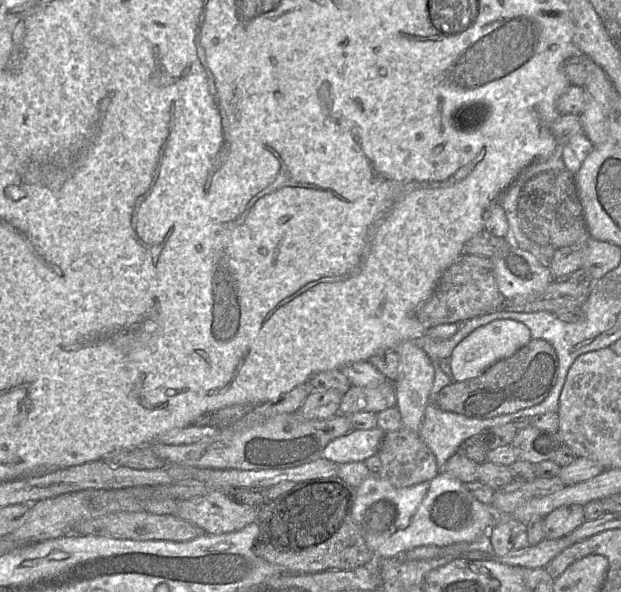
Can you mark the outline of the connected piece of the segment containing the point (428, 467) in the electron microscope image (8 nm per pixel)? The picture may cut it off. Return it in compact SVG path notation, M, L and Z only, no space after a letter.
M402 427L393 432L385 432L377 452L381 468L377 476L396 488L412 487L436 477L440 468L430 448L422 441L418 432Z

